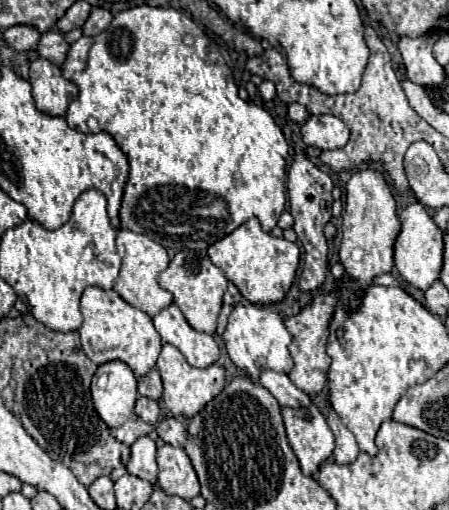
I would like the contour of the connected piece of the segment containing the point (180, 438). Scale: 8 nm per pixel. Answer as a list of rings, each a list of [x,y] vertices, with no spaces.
[[[165,417],[163,421],[157,423],[155,427],[157,435],[169,443],[169,445],[175,445],[175,447],[183,447],[187,443],[187,429],[181,421],[177,421],[175,417]]]

